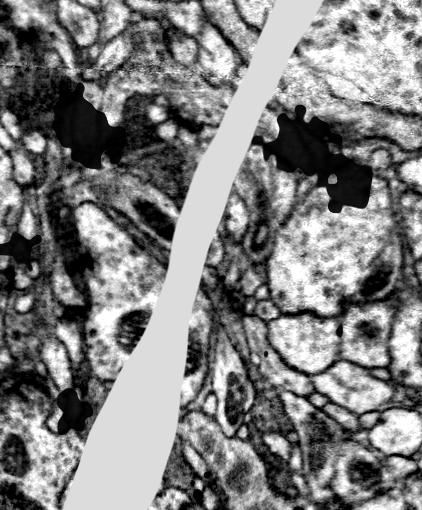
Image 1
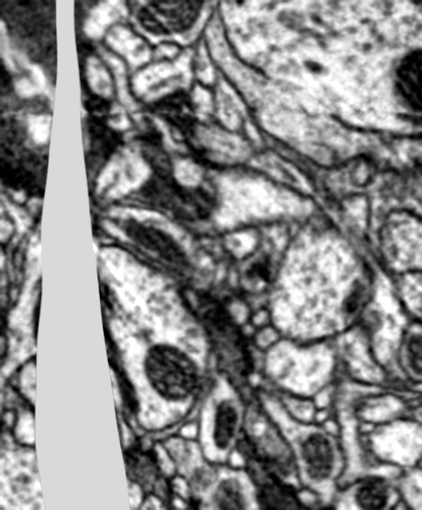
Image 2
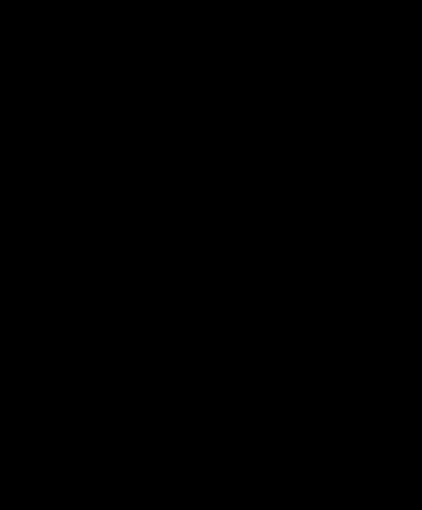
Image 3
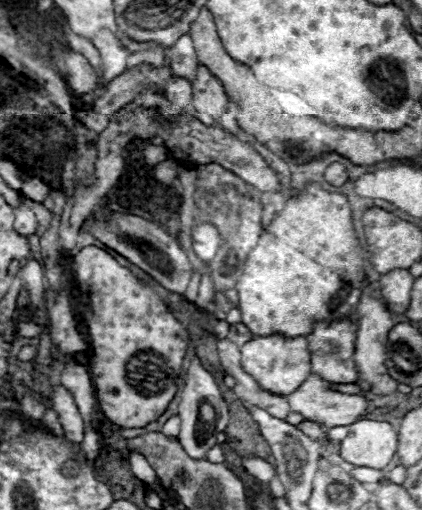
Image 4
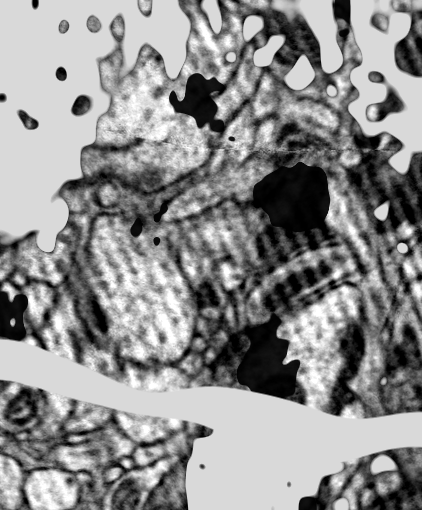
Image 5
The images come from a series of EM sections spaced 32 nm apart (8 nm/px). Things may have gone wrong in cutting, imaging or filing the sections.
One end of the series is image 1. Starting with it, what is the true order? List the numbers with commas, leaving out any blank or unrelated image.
1, 4, 5, 2

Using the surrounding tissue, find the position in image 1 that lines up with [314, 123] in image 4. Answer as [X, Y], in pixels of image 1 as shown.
[364, 110]

